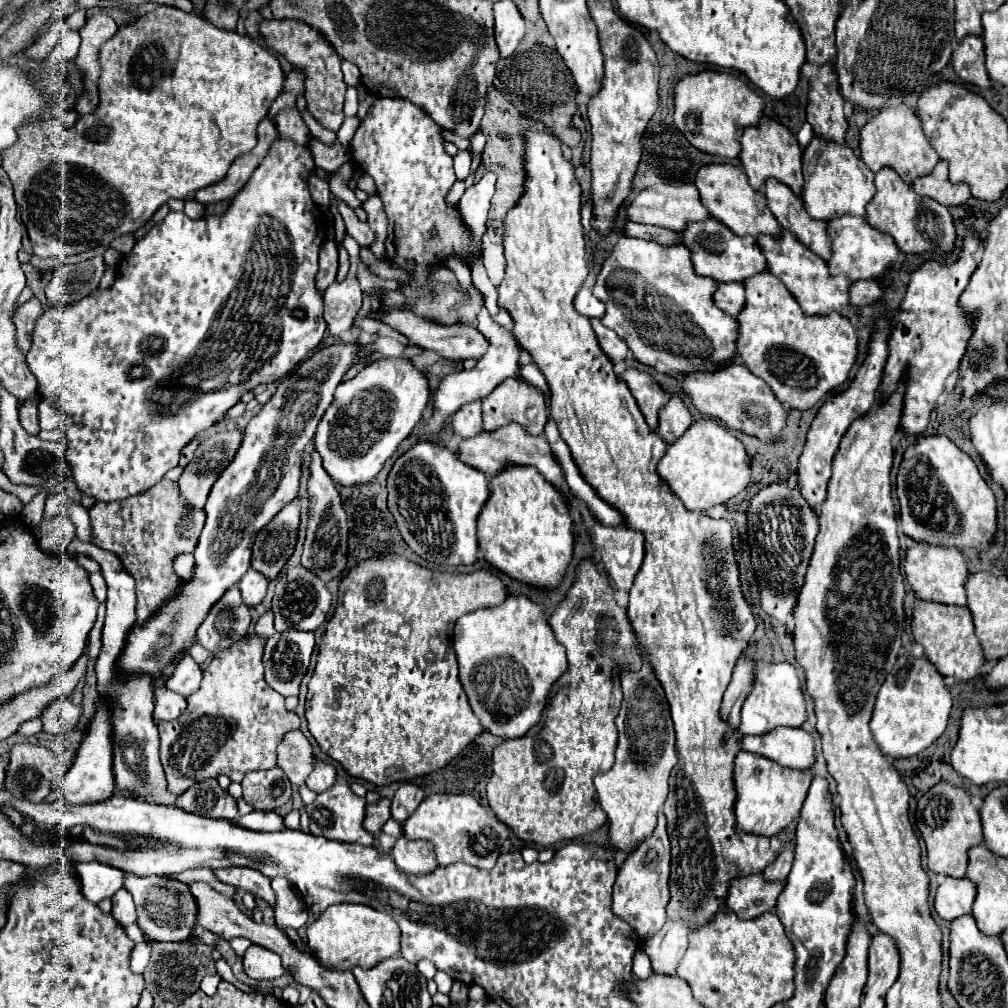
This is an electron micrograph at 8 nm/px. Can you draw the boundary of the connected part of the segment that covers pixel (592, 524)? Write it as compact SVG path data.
M579 503L579 511L585 519L585 527L591 531L593 535L593 545L595 545L595 551L599 553L601 557L601 563L607 571L607 575L611 577L615 589L623 589L623 591L629 591L633 581L635 581L635 575L639 573L641 569L641 563L643 563L643 557L645 557L645 539L639 531L635 529L619 529L619 527L605 527L605 525L599 525L593 515L589 513L589 509Z

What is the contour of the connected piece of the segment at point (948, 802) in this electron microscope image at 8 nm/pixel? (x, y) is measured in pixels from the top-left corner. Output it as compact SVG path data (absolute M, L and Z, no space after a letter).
M947 781L933 785L919 799L915 821L917 821L917 827L919 827L923 841L927 845L927 857L929 857L927 865L929 865L929 869L933 873L963 877L965 867L967 867L967 849L983 843L979 811L969 801L969 793L965 793L965 789L955 787Z

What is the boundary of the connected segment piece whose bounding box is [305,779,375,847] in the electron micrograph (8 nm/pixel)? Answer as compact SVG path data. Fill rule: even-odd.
M339 779L333 789L327 789L325 793L319 793L313 805L307 805L305 811L309 813L311 819L311 833L329 837L333 841L345 841L345 843L359 843L371 847L375 837L363 827L363 817L365 817L365 799L357 797L351 793L349 785L345 779Z

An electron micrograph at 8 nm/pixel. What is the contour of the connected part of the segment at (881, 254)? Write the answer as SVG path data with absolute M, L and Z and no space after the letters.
M843 215L827 221L827 237L831 241L831 259L827 261L831 275L845 275L851 281L877 279L891 263L897 261L897 245L893 237L873 229L863 217Z

